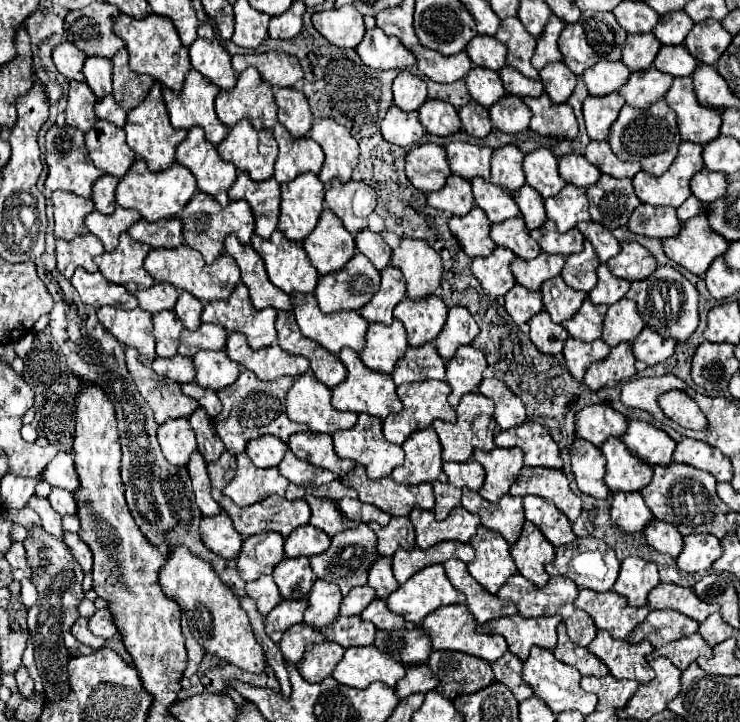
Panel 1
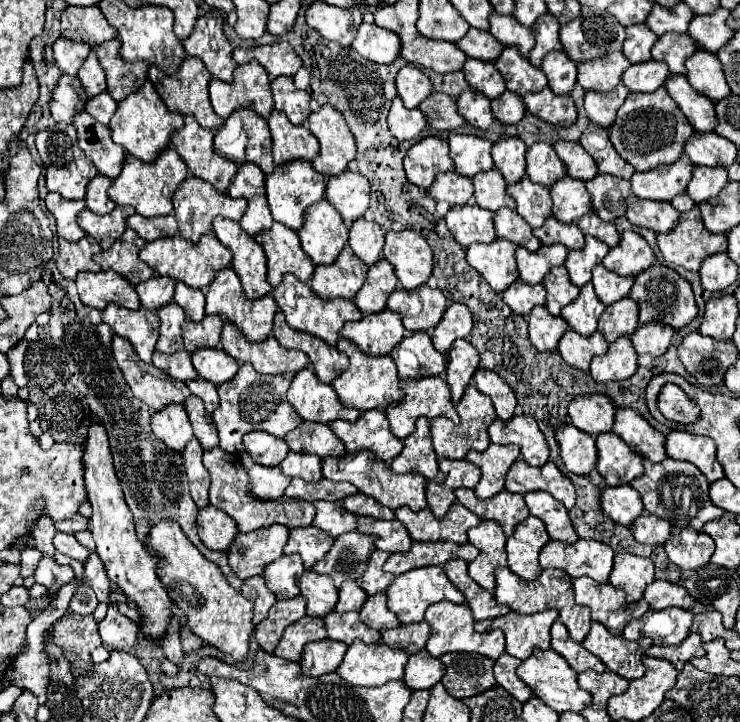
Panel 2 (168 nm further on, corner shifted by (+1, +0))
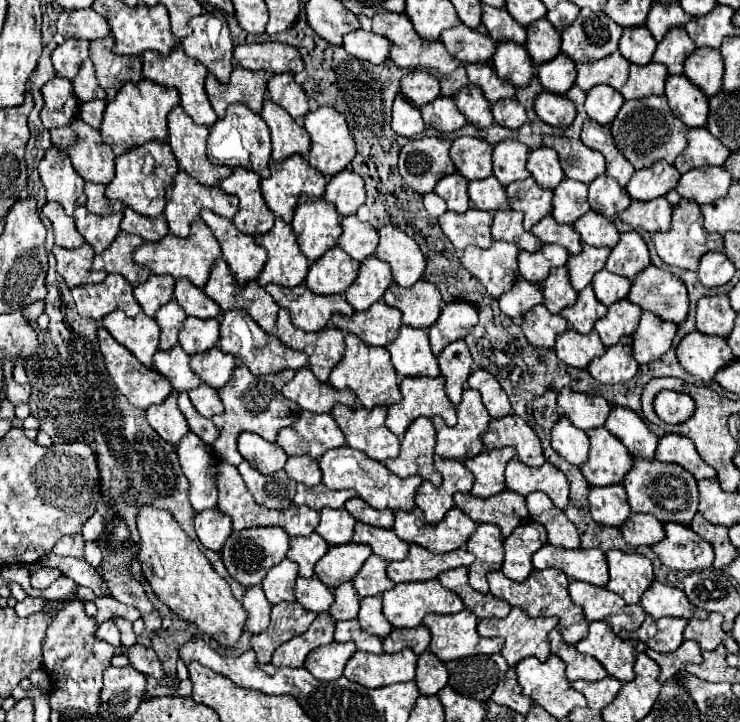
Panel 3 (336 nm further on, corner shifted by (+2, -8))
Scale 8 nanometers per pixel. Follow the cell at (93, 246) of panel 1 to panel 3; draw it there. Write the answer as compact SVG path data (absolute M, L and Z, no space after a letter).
M88 243L78 249L60 249L58 245L54 245L52 253L56 257L56 271L64 277L68 287L100 283L106 277L104 271L92 271L94 251Z

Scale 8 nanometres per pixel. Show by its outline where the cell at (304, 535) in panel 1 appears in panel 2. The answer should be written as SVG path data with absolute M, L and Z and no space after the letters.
M313 525L309 527L301 527L301 529L291 529L289 533L289 541L285 545L285 555L291 553L299 553L303 559L303 565L307 571L311 571L311 567L325 557L325 553L331 549L333 545L333 537Z

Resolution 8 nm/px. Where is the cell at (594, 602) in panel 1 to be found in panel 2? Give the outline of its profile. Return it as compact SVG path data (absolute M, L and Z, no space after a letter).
M589 577L573 579L573 591L579 605L589 605L591 619L603 623L613 635L621 635L623 627L631 619L639 619L649 609L645 599L627 603L625 591L613 587L611 583L597 583Z

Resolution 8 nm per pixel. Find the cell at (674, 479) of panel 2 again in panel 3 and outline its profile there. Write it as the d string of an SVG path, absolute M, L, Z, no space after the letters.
M634 459L632 471L624 477L624 489L628 493L628 503L634 513L650 513L660 523L680 523L690 527L694 515L698 513L698 483L680 465L668 465L660 461Z

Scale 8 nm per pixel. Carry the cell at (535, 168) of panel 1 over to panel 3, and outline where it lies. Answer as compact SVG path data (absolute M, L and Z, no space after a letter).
M548 147L530 151L526 167L532 173L532 177L536 179L536 183L544 189L554 189L564 179L562 167L558 163L558 155L556 155L556 151L552 151Z

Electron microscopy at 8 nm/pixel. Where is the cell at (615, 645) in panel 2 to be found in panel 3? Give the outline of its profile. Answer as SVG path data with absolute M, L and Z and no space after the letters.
M596 621L590 623L590 633L576 645L576 649L584 655L592 655L594 659L598 659L608 675L616 677L622 683L628 683L634 679L636 657L644 653L648 645L638 639L624 641L612 633L608 623Z

